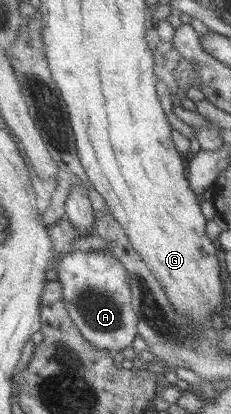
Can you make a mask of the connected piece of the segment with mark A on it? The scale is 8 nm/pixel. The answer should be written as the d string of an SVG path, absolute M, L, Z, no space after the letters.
M71 250L59 257L56 271L65 312L81 337L97 349L112 354L130 346L137 334L137 323L130 307L130 290L123 264L105 250L86 253Z

